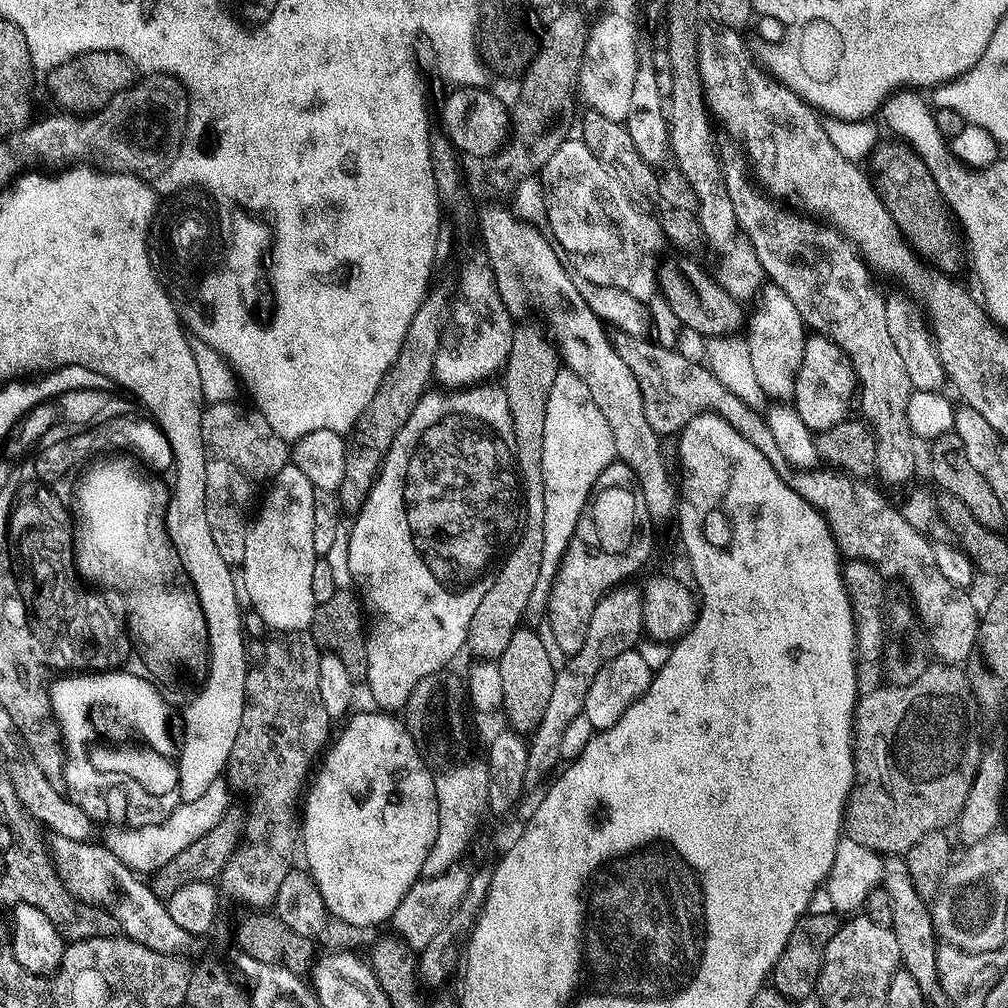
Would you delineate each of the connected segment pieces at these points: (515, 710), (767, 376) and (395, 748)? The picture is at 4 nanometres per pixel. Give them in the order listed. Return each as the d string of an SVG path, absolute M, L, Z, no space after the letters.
M521 626L514 630L510 642L506 646L506 650L502 650L500 659L500 673L502 674L502 716L508 719L507 727L513 732L528 734L535 729L538 722L542 722L542 714L546 714L546 705L550 702L550 694L554 690L554 678L558 671L557 665L552 665L552 656L548 653L550 644L547 639L544 640L532 628Z
M771 282L755 297L756 309L746 320L746 339L750 346L750 359L754 365L754 375L758 377L758 386L762 386L765 397L784 402L791 397L796 381L796 370L804 353L806 325L798 314L797 307L790 302L786 294Z
M383 710L371 711L353 715L336 745L327 749L328 757L304 804L304 836L302 832L303 863L318 890L322 890L329 917L337 916L342 923L356 928L372 928L383 920L391 921L410 886L421 879L420 871L434 846L434 834L438 834L436 782L431 775L424 776L429 775L430 769L420 759L414 738L410 738L403 719Z

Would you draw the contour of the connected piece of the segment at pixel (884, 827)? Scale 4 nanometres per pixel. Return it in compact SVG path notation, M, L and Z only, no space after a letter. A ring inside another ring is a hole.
M933 662L926 670L922 670L919 678L909 684L898 684L887 686L888 688L876 688L859 697L856 702L854 723L852 726L852 761L856 767L856 779L852 781L852 792L848 795L848 805L844 808L843 831L847 839L858 842L858 846L866 846L870 850L880 853L881 857L889 856L903 857L922 838L931 832L938 832L947 829L947 824L955 825L959 818L966 796L970 793L971 783L974 782L975 771L978 770L982 737L976 729L977 701L972 695L972 685L968 679L968 673L963 667L943 662Z

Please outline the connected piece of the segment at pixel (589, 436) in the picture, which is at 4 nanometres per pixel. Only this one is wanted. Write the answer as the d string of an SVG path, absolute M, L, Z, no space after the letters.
M561 370L556 376L558 382L554 382L554 386L562 390L562 396L568 404L564 408L564 412L568 412L568 420L546 420L548 480L544 483L546 490L544 566L548 570L560 567L560 562L570 546L570 538L574 538L578 518L592 494L594 474L616 460L614 434L610 434L610 426L606 426L602 410L594 406L590 390L586 390L584 383L573 372Z

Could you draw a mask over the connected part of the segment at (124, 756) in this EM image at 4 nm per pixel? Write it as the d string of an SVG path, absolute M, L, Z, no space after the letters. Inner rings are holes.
M124 671L68 674L65 680L57 684L55 681L50 688L52 713L64 735L67 756L64 777L68 783L68 799L93 822L100 822L108 816L108 796L114 795L119 788L135 790L137 801L130 801L128 808L132 812L137 811L136 816L140 819L137 821L145 825L159 821L165 815L166 805L158 802L155 794L150 795L149 789L144 788L144 780L132 780L132 776L122 775L122 770L128 768L128 760L132 760L132 764L140 764L140 768L164 772L164 776L173 776L178 768L163 751L144 752L140 744L136 744L136 736L140 736L140 731L157 730L152 725L152 716L148 716L148 712L140 712L140 708L156 708L156 721L163 725L166 720L166 702L156 693L155 683L149 682L143 675L131 676ZM132 720L136 720L136 724L132 724ZM160 764L164 764L164 768L160 768ZM139 803L145 803L144 808L140 808Z

